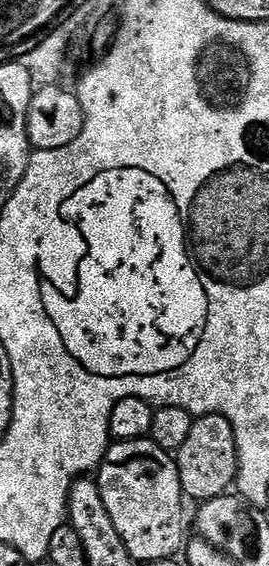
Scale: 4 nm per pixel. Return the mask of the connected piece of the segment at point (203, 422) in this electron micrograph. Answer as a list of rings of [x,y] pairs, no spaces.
[[[219,414],[195,417],[192,433],[184,440],[184,448],[177,450],[176,461],[182,492],[187,499],[195,498],[195,503],[201,504],[227,493],[238,477],[238,453],[232,424]]]

